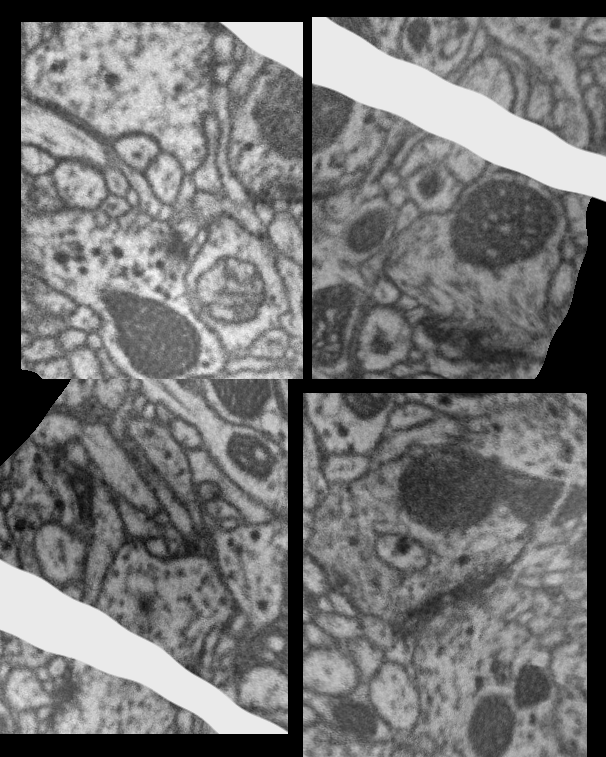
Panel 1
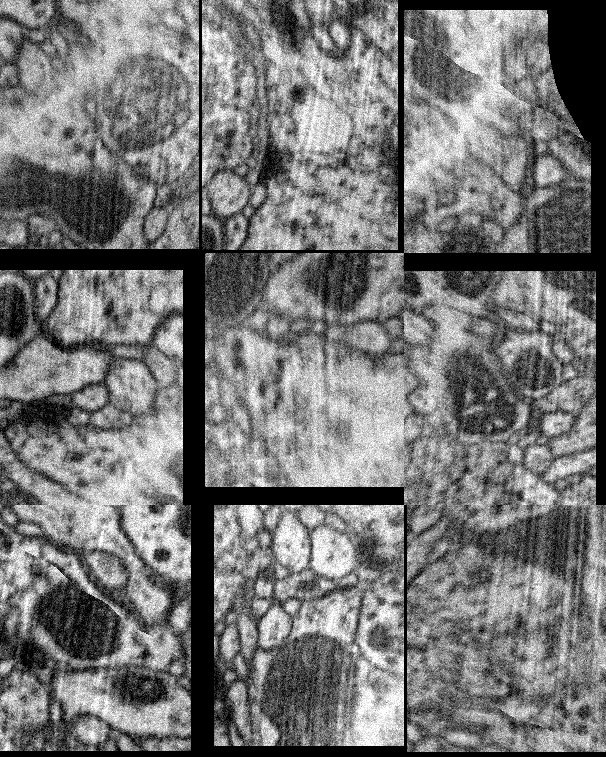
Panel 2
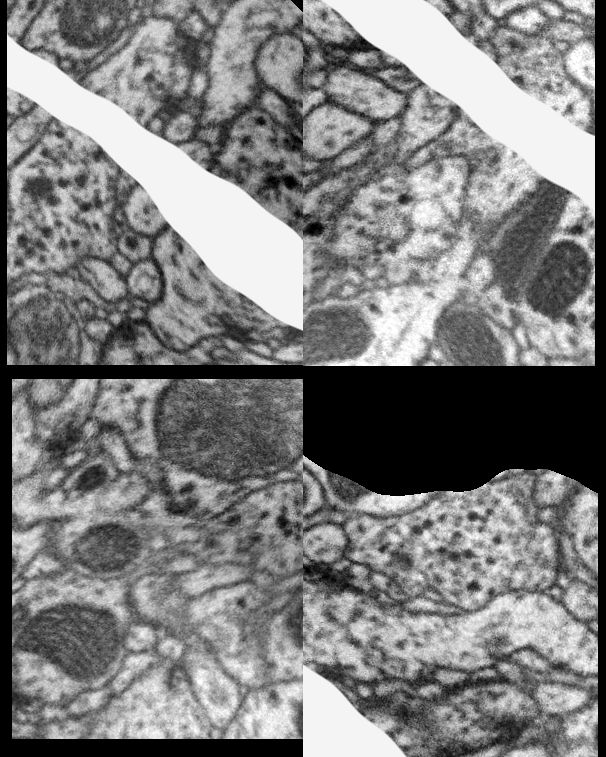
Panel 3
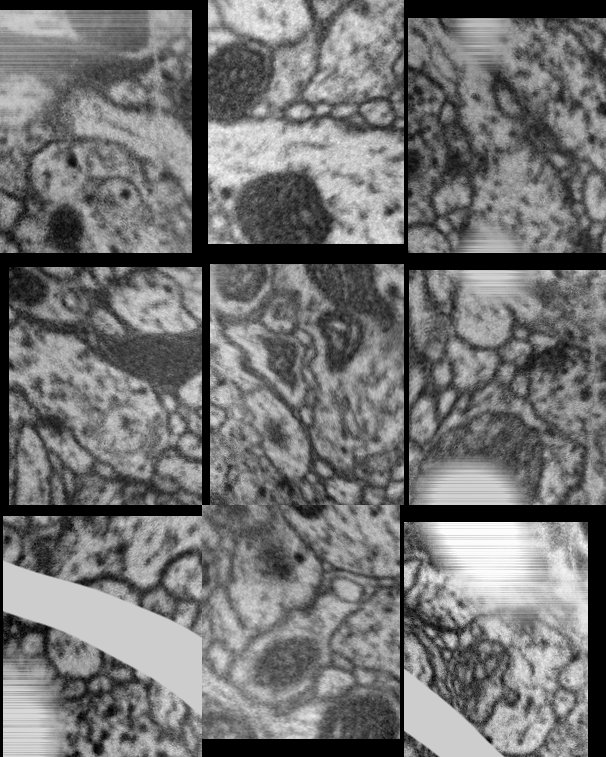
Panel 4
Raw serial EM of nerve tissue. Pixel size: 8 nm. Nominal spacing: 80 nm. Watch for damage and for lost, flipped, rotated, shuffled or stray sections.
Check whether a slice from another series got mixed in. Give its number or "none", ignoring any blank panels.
none

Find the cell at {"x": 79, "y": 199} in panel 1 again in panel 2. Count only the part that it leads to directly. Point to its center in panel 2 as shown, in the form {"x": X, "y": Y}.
{"x": 129, "y": 384}

